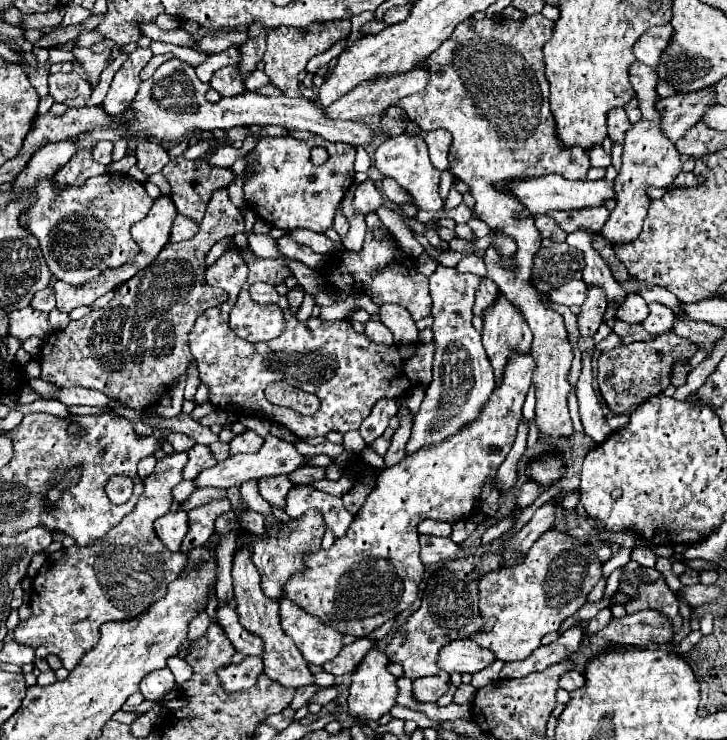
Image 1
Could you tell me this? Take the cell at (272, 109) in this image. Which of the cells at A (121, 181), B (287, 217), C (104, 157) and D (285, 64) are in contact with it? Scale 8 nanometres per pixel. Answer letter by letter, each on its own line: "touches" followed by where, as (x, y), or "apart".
A: touches (40, 181)
B: touches (334, 141)
C: touches (103, 140)
D: touches (292, 97)

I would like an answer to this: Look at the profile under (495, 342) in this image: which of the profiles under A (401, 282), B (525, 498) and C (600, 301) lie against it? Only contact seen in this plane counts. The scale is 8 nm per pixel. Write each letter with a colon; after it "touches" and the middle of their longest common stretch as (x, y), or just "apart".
A: apart
B: apart
C: apart

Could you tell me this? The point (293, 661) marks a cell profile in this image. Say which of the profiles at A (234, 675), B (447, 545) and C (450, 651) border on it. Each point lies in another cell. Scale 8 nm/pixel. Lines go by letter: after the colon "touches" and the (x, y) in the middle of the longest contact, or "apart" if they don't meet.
A: touches (262, 663)
B: apart
C: apart

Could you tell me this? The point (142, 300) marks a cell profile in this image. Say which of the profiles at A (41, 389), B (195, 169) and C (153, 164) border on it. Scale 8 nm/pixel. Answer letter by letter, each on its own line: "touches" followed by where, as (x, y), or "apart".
A: touches (49, 382)
B: touches (209, 200)
C: apart

